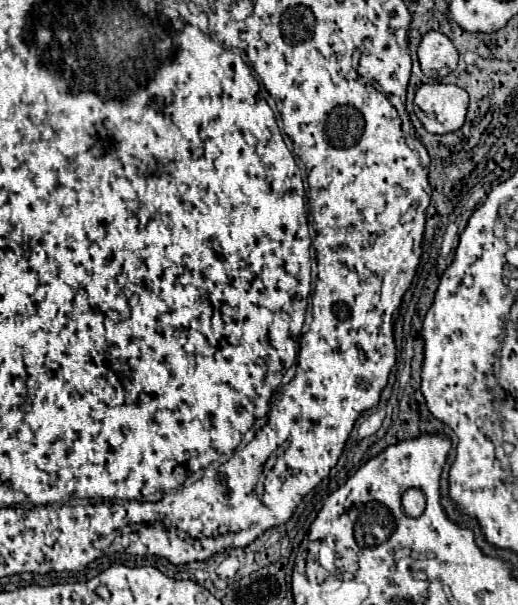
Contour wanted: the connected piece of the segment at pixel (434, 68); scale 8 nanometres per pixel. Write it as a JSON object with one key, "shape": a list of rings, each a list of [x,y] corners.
{"shape":[[[429,31],[423,35],[417,49],[419,65],[425,77],[441,79],[457,67],[457,49],[443,33]]]}

